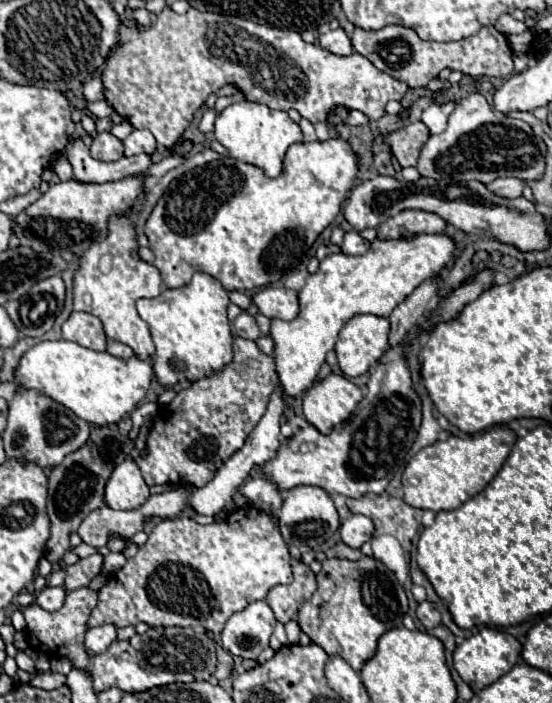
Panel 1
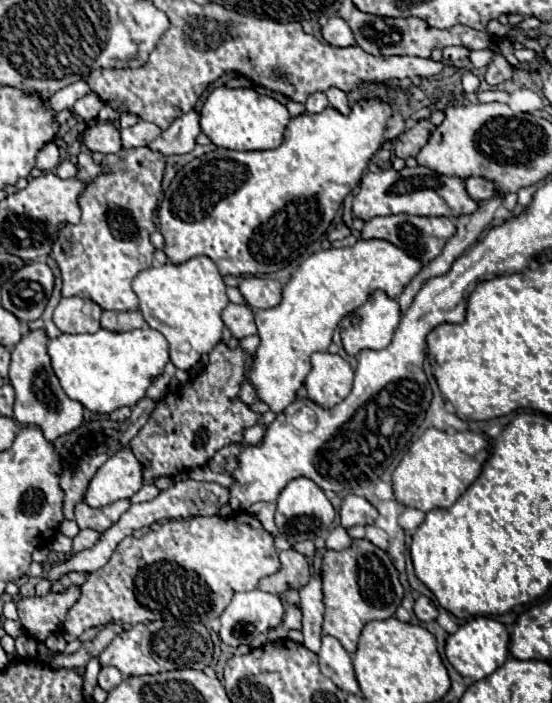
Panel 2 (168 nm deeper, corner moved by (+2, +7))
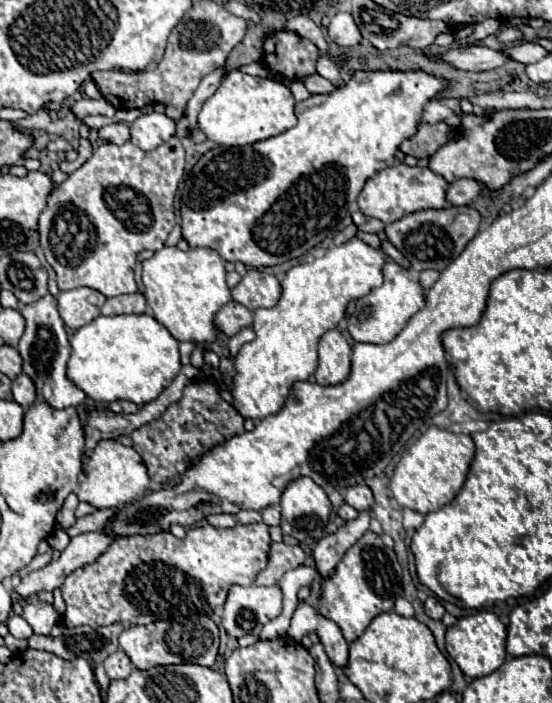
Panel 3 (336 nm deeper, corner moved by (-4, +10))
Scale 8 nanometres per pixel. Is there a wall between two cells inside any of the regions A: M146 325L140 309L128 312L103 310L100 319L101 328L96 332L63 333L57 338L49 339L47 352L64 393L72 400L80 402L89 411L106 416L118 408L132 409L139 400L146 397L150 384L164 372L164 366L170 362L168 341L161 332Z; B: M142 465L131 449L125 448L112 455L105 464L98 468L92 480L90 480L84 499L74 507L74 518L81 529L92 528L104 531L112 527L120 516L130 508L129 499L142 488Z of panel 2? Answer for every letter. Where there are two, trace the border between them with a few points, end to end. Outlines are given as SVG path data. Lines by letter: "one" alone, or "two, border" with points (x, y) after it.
A: two, border (145, 326), (135, 327), (126, 331), (101, 328)
B: two, border (128, 499), (117, 499), (108, 505), (100, 507), (91, 507), (82, 501)

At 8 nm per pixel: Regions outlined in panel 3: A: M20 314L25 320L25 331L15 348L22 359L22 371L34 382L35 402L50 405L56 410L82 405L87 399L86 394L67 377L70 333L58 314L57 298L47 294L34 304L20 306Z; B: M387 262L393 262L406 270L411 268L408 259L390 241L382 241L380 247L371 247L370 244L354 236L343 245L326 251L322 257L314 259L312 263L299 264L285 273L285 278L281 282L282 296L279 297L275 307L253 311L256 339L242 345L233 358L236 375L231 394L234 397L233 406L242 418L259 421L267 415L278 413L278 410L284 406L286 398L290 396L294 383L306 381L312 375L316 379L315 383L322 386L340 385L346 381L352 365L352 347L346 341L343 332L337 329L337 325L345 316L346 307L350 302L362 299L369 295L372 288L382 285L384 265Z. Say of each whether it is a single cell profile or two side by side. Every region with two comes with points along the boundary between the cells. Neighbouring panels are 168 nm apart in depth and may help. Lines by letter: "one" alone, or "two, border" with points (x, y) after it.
A: one
B: two, border (336, 328), (329, 329), (319, 339), (316, 349), (318, 363), (313, 374)

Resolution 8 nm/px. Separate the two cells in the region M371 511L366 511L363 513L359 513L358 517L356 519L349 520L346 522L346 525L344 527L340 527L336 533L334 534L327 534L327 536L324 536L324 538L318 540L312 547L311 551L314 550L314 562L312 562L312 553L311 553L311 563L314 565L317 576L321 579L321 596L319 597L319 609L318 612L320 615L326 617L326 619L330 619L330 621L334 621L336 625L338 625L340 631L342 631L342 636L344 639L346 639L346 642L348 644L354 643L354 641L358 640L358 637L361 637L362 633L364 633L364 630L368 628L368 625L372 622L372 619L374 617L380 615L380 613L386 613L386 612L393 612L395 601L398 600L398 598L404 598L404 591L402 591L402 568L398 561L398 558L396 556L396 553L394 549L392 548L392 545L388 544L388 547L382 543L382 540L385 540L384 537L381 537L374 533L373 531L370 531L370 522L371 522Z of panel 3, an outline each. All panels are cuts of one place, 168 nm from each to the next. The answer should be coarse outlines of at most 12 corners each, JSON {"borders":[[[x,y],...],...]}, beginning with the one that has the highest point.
{"borders":[[[359,513],[312,547],[317,576],[330,579],[346,551],[370,528]],[[365,531],[332,577],[318,612],[348,644],[404,598],[401,565]]]}

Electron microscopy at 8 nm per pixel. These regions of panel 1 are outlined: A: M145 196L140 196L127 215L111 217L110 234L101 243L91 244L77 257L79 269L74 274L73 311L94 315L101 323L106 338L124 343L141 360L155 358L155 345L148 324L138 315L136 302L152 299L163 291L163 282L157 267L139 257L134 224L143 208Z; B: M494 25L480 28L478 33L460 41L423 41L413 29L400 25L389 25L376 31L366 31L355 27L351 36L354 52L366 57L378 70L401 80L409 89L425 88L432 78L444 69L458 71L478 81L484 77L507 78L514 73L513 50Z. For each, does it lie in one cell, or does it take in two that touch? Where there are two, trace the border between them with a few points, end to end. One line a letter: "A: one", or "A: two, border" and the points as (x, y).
A: one
B: one

